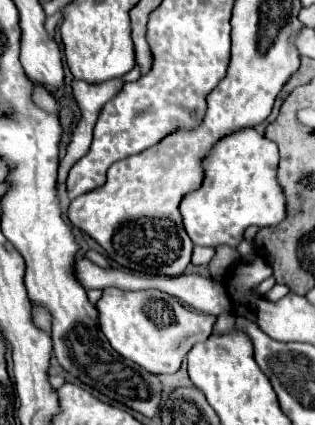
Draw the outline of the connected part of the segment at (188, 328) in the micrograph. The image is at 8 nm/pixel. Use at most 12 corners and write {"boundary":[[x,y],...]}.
{"boundary":[[104,289],[100,329],[122,357],[176,373],[216,323],[156,289]]}

